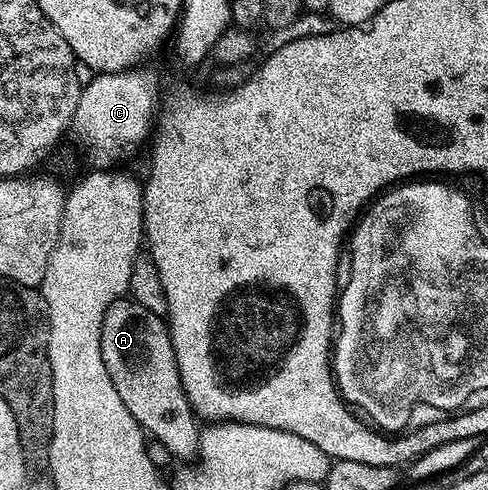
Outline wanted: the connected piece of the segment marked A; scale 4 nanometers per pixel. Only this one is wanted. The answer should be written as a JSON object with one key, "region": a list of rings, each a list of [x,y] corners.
{"region":[[[116,297],[101,321],[101,357],[113,389],[117,389],[125,409],[133,413],[144,432],[169,454],[183,459],[179,461],[194,460],[199,453],[201,430],[195,425],[197,417],[179,384],[171,333],[164,316],[145,309],[136,299]]]}

